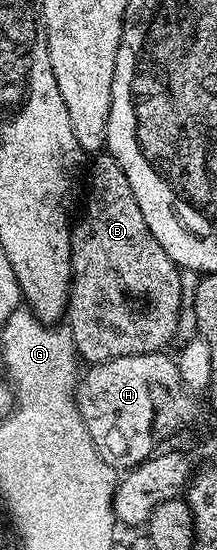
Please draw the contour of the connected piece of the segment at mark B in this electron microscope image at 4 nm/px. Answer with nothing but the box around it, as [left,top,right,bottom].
[67,155,183,363]

